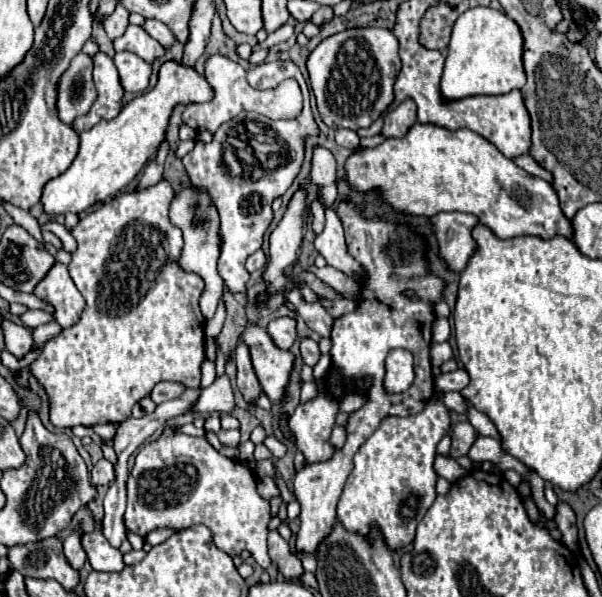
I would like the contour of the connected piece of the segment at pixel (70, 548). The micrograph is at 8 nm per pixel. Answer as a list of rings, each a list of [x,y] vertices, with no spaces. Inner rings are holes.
[[[81,531],[71,533],[71,535],[65,539],[65,543],[63,543],[65,559],[67,559],[69,565],[71,565],[73,569],[77,569],[77,571],[79,571],[79,569],[83,567],[83,563],[87,561],[85,551],[83,551],[83,547],[81,547],[81,543],[79,543],[79,535],[81,535]]]

